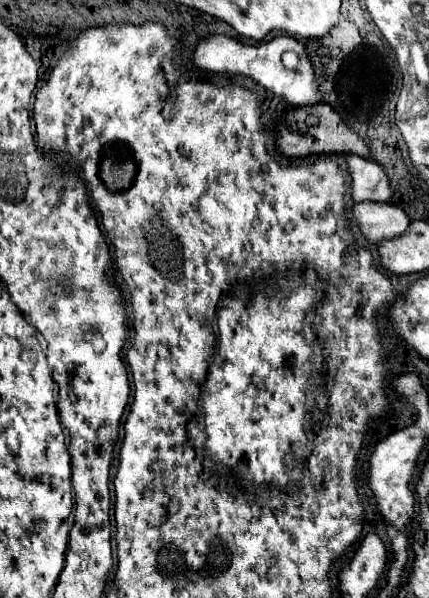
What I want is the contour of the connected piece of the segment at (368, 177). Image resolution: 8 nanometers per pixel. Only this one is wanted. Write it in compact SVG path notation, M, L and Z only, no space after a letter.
M359 155L347 157L349 173L351 173L351 195L355 203L361 201L381 201L389 203L393 199L393 189L389 185L389 177L383 167L375 161L361 159Z

